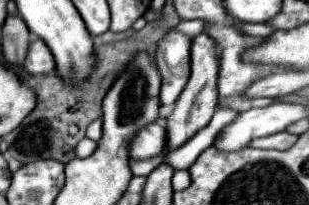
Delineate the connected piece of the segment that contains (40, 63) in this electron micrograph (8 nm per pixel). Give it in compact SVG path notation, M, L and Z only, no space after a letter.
M33 39L29 43L27 55L25 55L25 63L23 63L25 71L31 75L43 75L43 73L51 73L55 69L55 61L53 55L49 51L49 47L41 41L41 39Z

